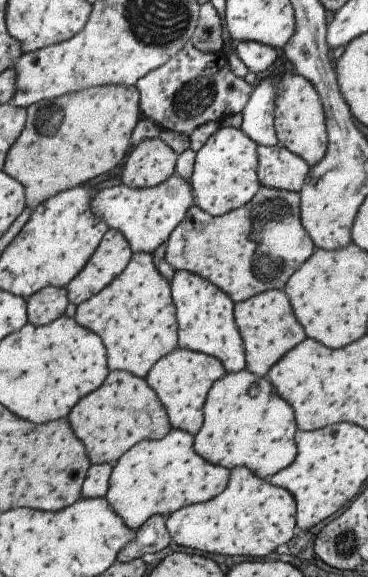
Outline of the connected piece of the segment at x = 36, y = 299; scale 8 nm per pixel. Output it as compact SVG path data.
M47 286L26 299L28 322L43 326L65 314L68 300L66 287Z

